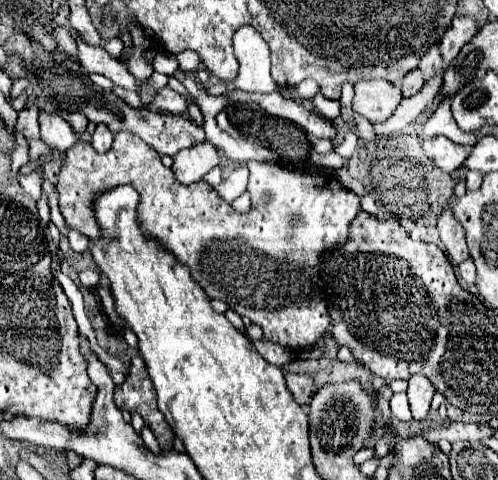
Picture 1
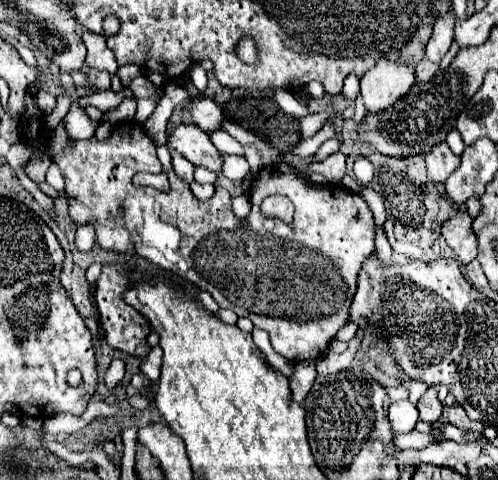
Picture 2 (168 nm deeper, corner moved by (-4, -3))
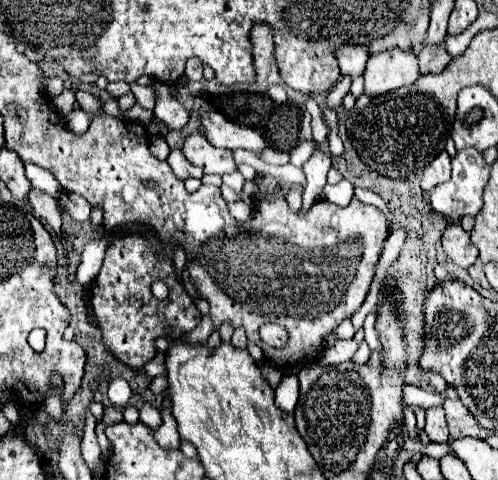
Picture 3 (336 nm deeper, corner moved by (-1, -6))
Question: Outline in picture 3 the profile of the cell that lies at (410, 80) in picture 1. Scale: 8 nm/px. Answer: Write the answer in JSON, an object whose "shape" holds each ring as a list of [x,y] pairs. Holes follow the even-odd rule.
{"shape":[[[425,46],[419,54],[419,70],[421,74],[439,74],[449,62],[451,62],[451,56],[447,54],[445,46]]]}

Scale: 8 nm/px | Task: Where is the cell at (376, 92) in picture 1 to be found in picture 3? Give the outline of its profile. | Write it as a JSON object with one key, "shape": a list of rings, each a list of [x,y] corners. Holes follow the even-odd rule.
{"shape":[[[399,48],[379,52],[367,60],[363,78],[367,96],[379,96],[401,86],[413,84],[419,78],[417,56]]]}

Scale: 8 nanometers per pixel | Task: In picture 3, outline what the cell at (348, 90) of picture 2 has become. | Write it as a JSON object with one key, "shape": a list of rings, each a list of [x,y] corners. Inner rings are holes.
{"shape":[[[341,46],[339,50],[335,50],[335,56],[339,60],[339,68],[343,76],[349,78],[357,78],[363,74],[365,64],[369,60],[369,54],[363,46]]]}

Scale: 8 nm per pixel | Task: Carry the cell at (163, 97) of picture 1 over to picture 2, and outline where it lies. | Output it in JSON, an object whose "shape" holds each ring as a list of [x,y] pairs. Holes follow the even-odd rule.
{"shape":[[[196,99],[196,101],[192,101],[188,107],[190,107],[190,111],[192,111],[194,123],[196,123],[202,131],[214,133],[214,131],[222,129],[224,115],[222,115],[222,109],[220,109],[212,99]]]}

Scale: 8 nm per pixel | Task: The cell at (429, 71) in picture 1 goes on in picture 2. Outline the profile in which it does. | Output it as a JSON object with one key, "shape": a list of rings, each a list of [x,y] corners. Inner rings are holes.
{"shape":[[[448,11],[444,17],[438,17],[436,27],[432,31],[432,37],[426,45],[426,57],[434,63],[440,63],[440,59],[446,55],[446,51],[452,45],[454,39],[454,15],[452,11]]]}

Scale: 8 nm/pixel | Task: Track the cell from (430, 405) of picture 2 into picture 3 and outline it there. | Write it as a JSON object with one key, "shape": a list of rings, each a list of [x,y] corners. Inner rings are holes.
{"shape":[[[441,406],[427,408],[425,410],[425,418],[427,418],[425,432],[429,434],[431,442],[447,442],[449,440],[449,432],[447,432],[447,422],[445,422],[443,408]]]}

